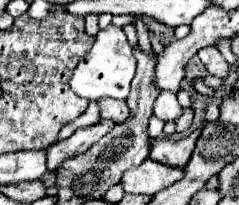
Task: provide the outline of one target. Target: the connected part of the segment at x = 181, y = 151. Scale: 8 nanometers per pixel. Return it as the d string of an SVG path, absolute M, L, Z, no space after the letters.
M195 130L193 134L189 134L187 138L181 138L177 142L167 142L169 138L155 138L151 140L151 152L149 158L151 160L159 160L163 164L187 164L189 156L195 148L195 140L199 136L199 130Z

